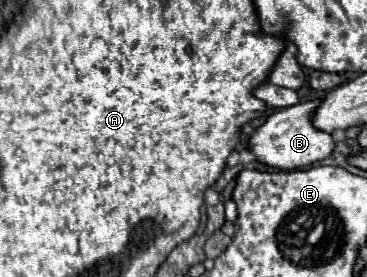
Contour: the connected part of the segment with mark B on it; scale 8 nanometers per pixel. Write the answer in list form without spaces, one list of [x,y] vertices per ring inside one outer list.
[[[308,100],[300,102],[296,106],[284,108],[274,112],[250,138],[248,138],[248,148],[256,154],[256,158],[268,166],[280,168],[280,170],[294,170],[294,168],[304,168],[314,162],[320,162],[330,156],[334,150],[336,142],[328,132],[318,130],[312,124],[312,116],[318,108],[320,100]]]

